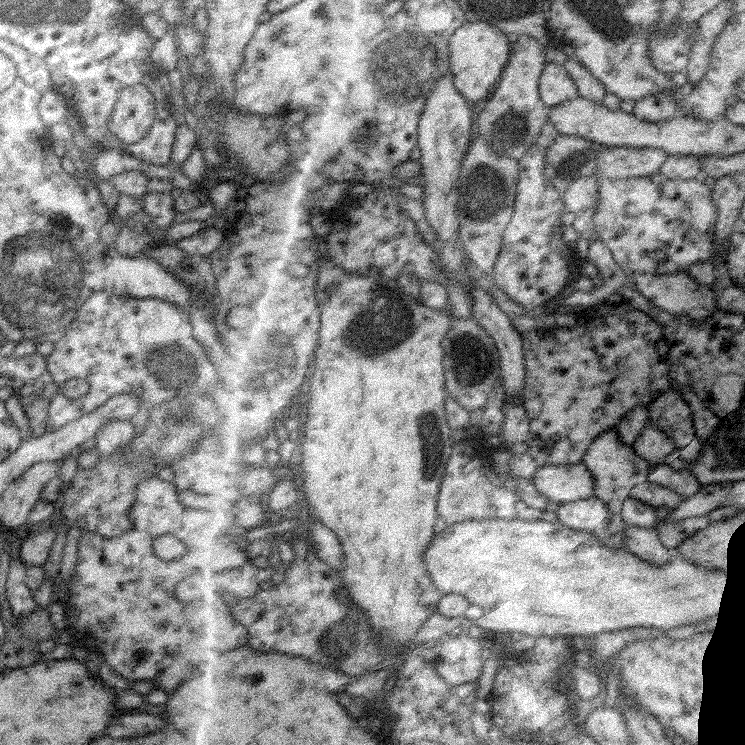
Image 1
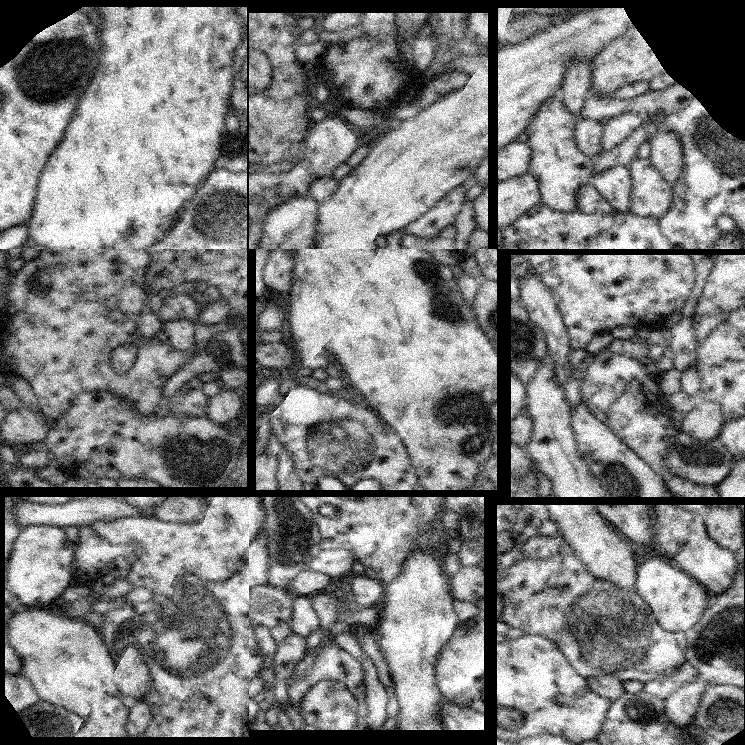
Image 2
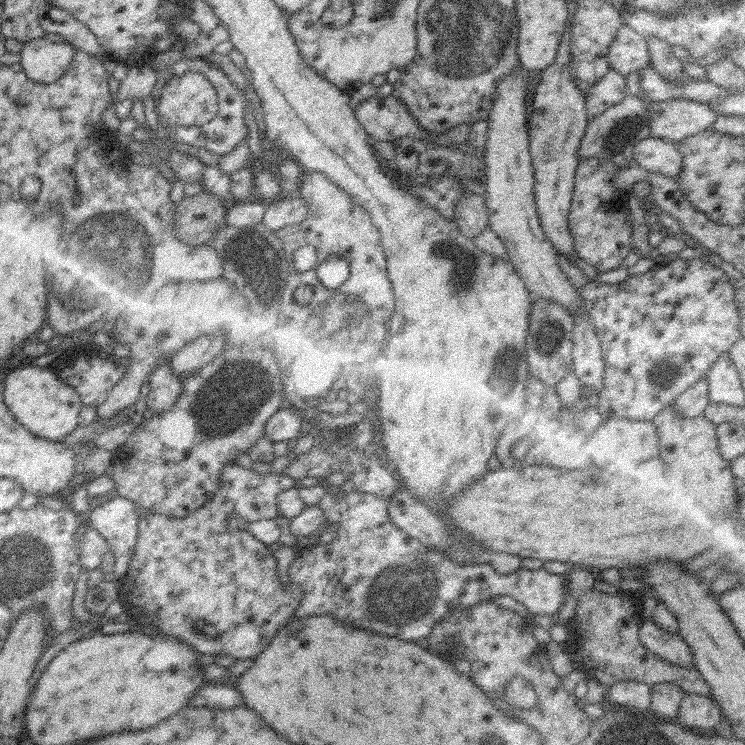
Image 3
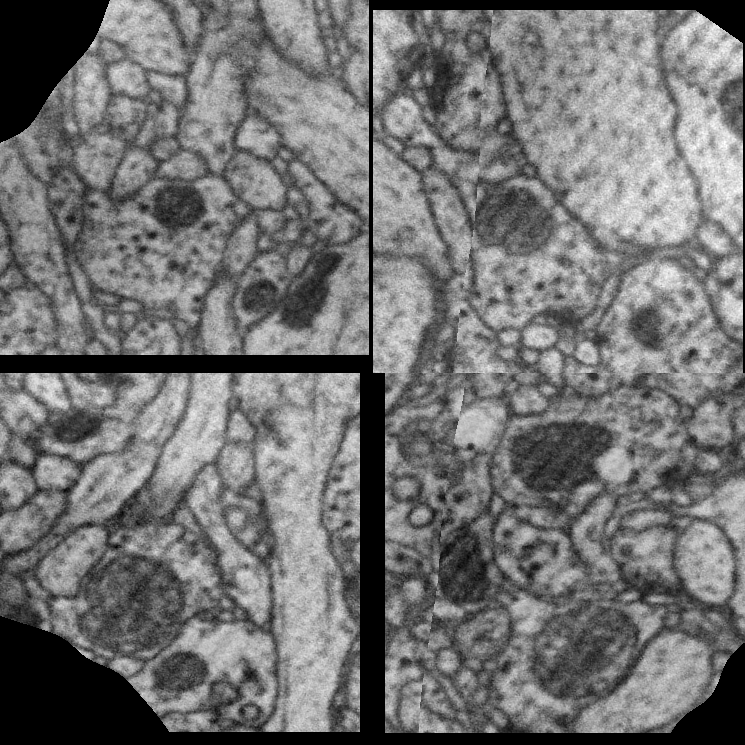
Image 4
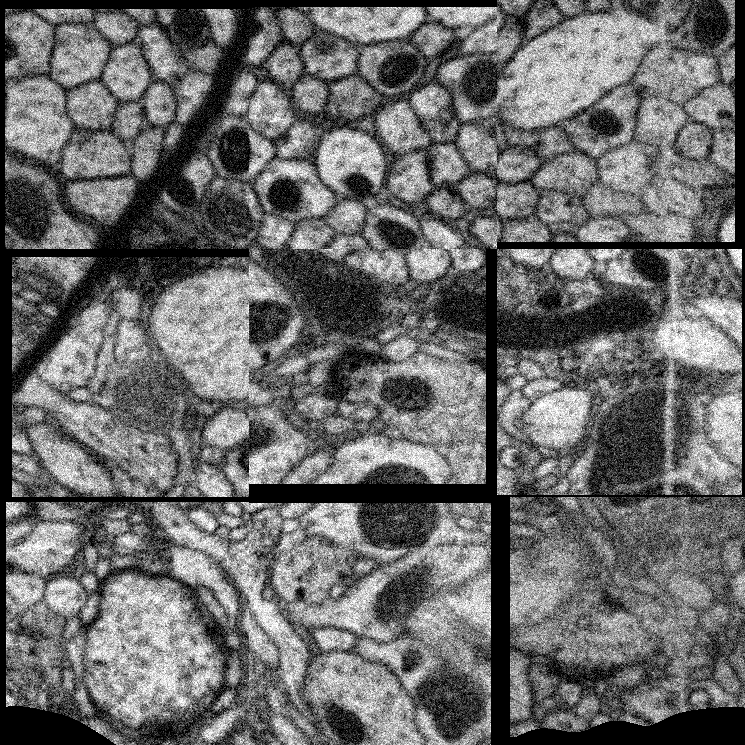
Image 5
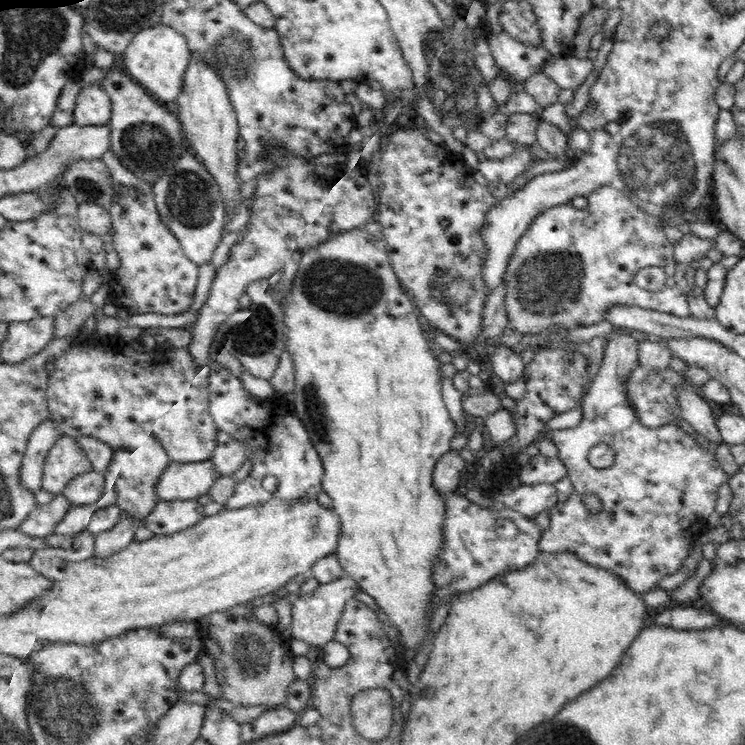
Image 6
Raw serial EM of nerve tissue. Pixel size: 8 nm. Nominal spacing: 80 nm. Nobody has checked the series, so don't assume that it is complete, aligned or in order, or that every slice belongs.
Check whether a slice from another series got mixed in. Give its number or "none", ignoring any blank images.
5

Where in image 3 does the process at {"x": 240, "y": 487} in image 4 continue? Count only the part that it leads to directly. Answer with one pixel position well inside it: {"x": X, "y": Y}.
{"x": 469, "y": 216}

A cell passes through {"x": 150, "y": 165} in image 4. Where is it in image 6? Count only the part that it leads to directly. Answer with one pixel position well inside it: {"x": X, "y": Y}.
{"x": 89, "y": 487}

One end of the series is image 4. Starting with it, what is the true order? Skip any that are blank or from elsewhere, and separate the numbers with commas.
4, 3, 2, 1, 6

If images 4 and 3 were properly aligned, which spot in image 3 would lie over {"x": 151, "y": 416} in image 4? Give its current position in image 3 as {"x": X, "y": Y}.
{"x": 560, "y": 194}

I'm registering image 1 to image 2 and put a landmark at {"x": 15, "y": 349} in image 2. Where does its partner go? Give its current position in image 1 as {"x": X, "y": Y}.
{"x": 84, "y": 615}

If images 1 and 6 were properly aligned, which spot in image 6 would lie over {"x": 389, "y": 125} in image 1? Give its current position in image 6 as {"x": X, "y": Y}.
{"x": 263, "y": 109}

